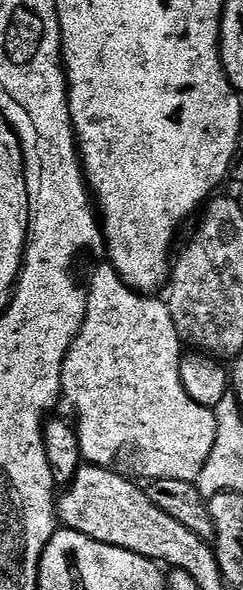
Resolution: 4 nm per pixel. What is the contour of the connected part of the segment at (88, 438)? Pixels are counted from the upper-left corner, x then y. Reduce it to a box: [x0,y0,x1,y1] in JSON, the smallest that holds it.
[61,264,217,482]

